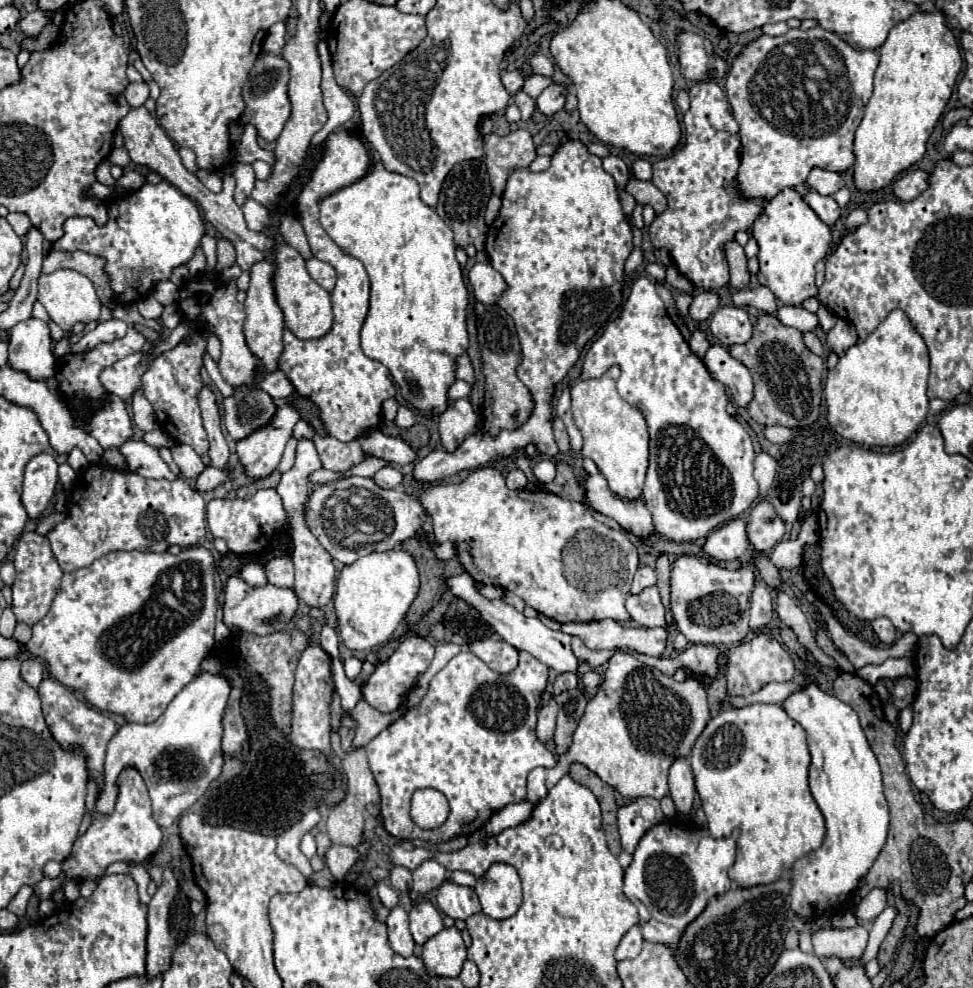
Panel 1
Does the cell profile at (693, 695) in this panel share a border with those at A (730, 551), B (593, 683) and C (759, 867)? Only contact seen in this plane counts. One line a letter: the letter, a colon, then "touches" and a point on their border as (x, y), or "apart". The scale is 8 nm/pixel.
A: apart
B: touches (601, 687)
C: touches (698, 736)

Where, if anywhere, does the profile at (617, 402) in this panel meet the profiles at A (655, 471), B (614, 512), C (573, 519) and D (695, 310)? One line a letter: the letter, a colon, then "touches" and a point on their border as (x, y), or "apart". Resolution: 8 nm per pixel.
A: touches (630, 405)
B: touches (613, 491)
C: apart
D: apart

